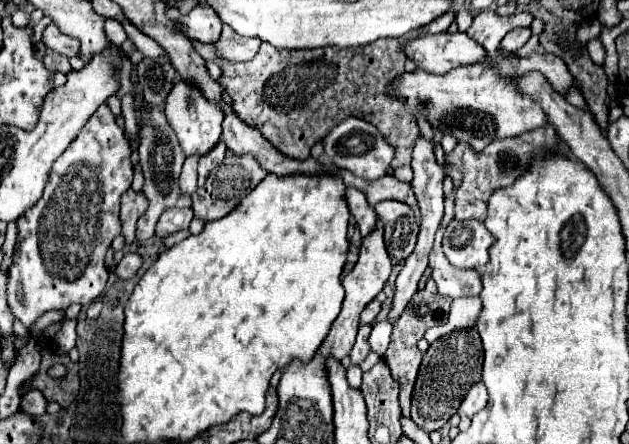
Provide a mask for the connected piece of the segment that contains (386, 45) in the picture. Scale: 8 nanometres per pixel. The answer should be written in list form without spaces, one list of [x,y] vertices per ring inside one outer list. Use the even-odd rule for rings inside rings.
[[[426,25],[402,39],[378,39],[366,47],[318,47],[318,49],[276,49],[262,43],[256,57],[246,63],[232,63],[216,55],[214,43],[190,40],[193,48],[222,67],[218,83],[232,97],[236,115],[256,127],[262,137],[272,143],[282,155],[292,159],[308,159],[310,149],[334,125],[354,115],[374,123],[386,139],[396,147],[392,167],[410,165],[412,149],[420,137],[416,117],[402,111],[402,103],[386,93],[386,85],[404,71],[404,45],[426,33]],[[378,87],[378,93],[376,93]]]

